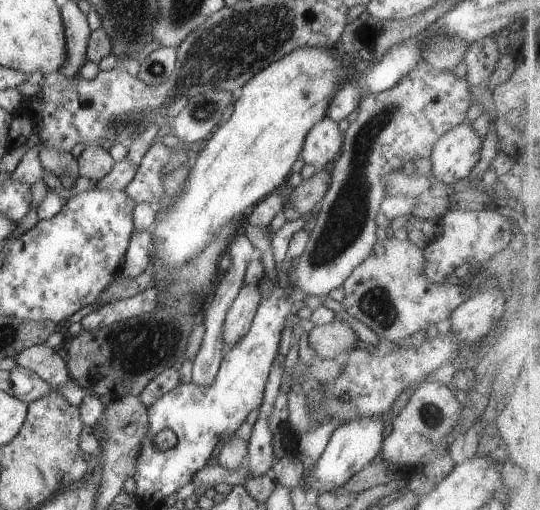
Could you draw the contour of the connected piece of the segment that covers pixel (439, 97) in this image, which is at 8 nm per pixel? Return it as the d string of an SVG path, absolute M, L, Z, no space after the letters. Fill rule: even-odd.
M420 60L394 87L379 94L368 94L361 101L357 119L343 133L343 146L333 163L331 182L320 205L317 225L306 249L296 258L293 271L288 274L290 285L294 284L306 295L327 296L373 252L378 239L374 220L387 195L387 178L393 171L404 171L406 161L412 164L416 159L430 158L438 138L467 121L468 108L475 102L470 87L470 82L456 76L453 70L437 70Z

